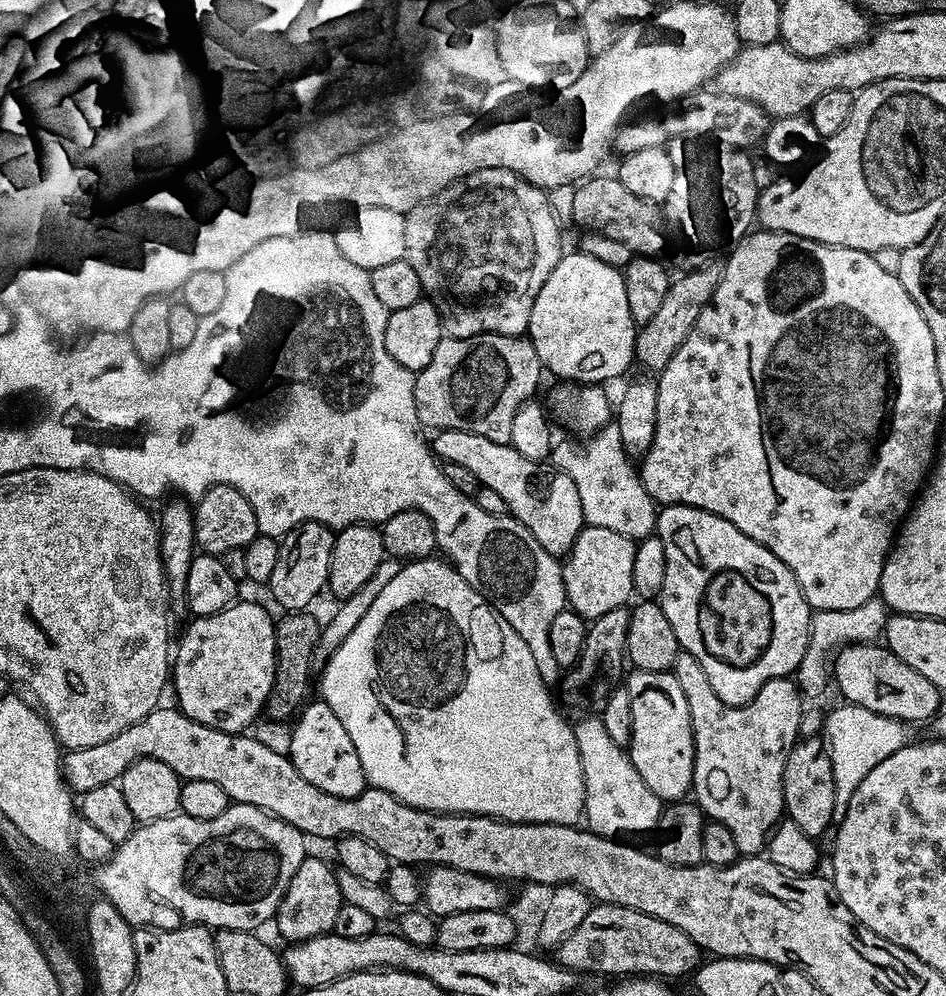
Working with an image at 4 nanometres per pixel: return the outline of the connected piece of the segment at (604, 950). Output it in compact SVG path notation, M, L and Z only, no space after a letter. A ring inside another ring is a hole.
M597 903L582 918L578 930L558 949L558 963L577 974L605 972L608 976L628 978L631 972L645 972L648 978L684 976L695 973L702 963L702 949L678 926L662 922L645 912L617 904ZM701 956L701 957L700 957Z

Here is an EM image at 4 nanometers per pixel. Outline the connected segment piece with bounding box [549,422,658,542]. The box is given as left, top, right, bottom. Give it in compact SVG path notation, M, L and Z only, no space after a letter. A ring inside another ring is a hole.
M609 422L583 442L559 439L550 450L549 461L565 472L577 487L585 523L617 531L637 542L651 537L656 529L658 506L643 490L633 461L622 447L618 426Z

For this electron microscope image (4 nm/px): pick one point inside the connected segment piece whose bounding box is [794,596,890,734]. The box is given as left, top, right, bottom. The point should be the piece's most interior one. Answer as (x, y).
(830, 631)

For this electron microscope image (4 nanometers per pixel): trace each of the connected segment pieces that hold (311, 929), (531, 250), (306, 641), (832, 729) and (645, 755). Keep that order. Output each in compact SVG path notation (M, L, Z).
M309 855L302 862L302 866L298 866L294 878L290 878L290 886L286 886L286 894L274 917L274 925L276 924L284 942L326 936L335 929L342 901L336 868L329 864L316 856Z
M480 168L477 172L471 172L470 175L455 180L449 188L444 188L427 204L413 208L411 212L407 213L407 217L406 250L408 254L406 259L410 266L417 271L423 291L433 301L440 302L443 296L448 299L448 312L446 308L442 316L442 328L447 335L470 338L483 332L506 334L507 336L523 336L527 333L534 298L538 298L538 290L542 290L542 282L546 282L546 278L550 278L550 270L554 270L554 266L558 266L562 255L562 249L560 249L562 230L554 218L554 210L550 210L550 202L545 189L539 188L528 180L523 180L516 172L511 172L505 168Z
M311 611L284 612L276 625L276 673L274 686L268 695L266 716L272 720L291 721L303 709L308 697L308 682L312 664L316 660L316 643L320 637L321 621L311 616Z
M845 703L844 708L836 708L828 716L824 724L823 735L826 737L828 753L834 766L834 786L836 787L837 815L846 814L846 806L850 802L850 794L882 762L882 758L890 758L899 748L909 743L909 725L902 720L895 720L882 714L874 714L874 710L866 710L857 704Z
M632 670L627 673L626 687L630 694L632 719L632 733L626 751L634 770L642 774L642 782L646 782L662 802L683 801L687 797L684 795L692 792L696 743L692 737L690 706L686 706L686 694L682 694L682 686L678 686L675 671Z

